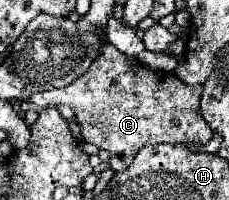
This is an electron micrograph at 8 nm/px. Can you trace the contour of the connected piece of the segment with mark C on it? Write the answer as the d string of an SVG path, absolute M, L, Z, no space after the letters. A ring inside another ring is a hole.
M106 44L98 62L84 76L64 88L32 94L28 102L40 108L68 104L82 128L82 138L106 150L110 154L108 168L120 172L148 144L206 144L212 138L212 130L198 114L200 94L202 86L184 84L172 72L152 70L136 58L124 56L112 44Z

